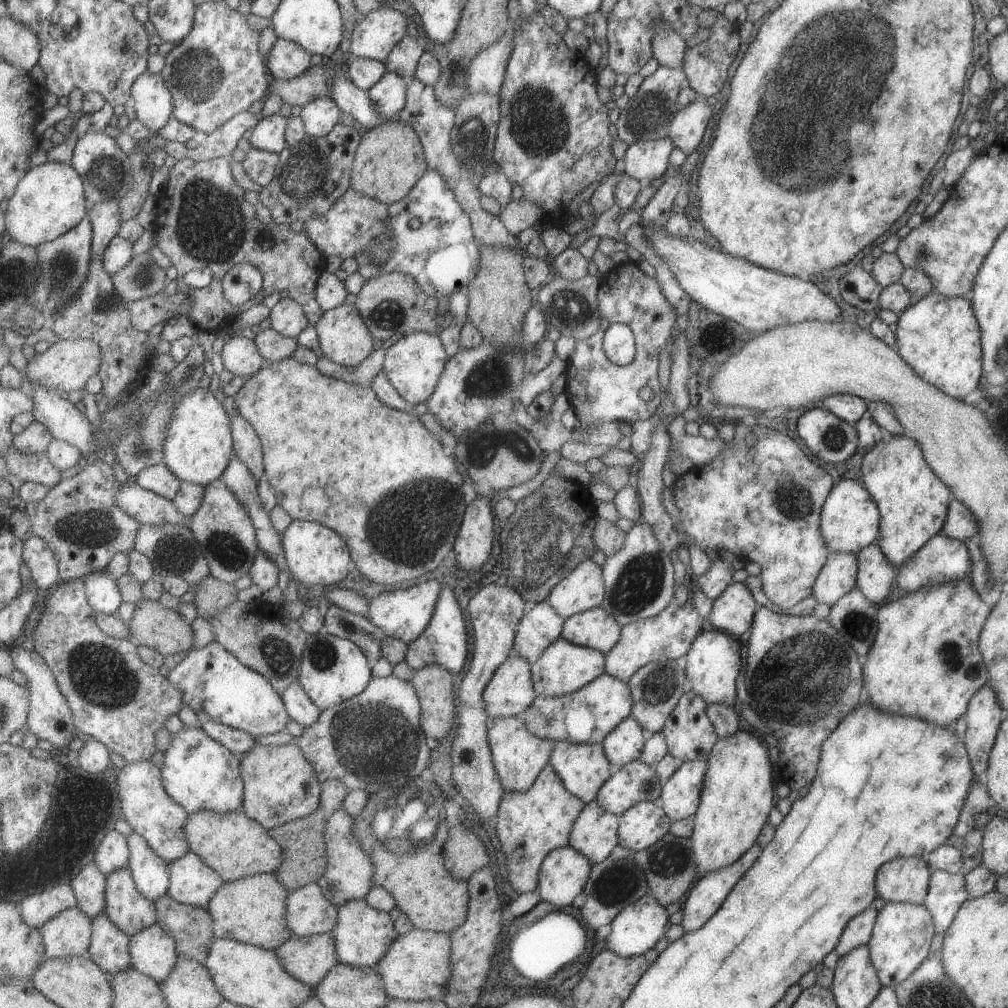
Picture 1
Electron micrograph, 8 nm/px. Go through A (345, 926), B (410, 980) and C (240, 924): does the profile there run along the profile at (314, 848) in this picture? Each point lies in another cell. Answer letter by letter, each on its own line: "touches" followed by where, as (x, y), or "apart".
A: apart
B: apart
C: touches (282, 882)

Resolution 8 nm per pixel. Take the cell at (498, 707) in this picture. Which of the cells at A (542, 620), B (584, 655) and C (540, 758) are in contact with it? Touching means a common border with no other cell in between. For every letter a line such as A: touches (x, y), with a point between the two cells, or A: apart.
A: touches (521, 656)
B: touches (531, 680)
C: touches (505, 716)

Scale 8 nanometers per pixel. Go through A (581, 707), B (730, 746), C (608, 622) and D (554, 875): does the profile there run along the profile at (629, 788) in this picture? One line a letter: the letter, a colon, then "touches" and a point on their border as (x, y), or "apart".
A: apart
B: apart
C: apart
D: apart

